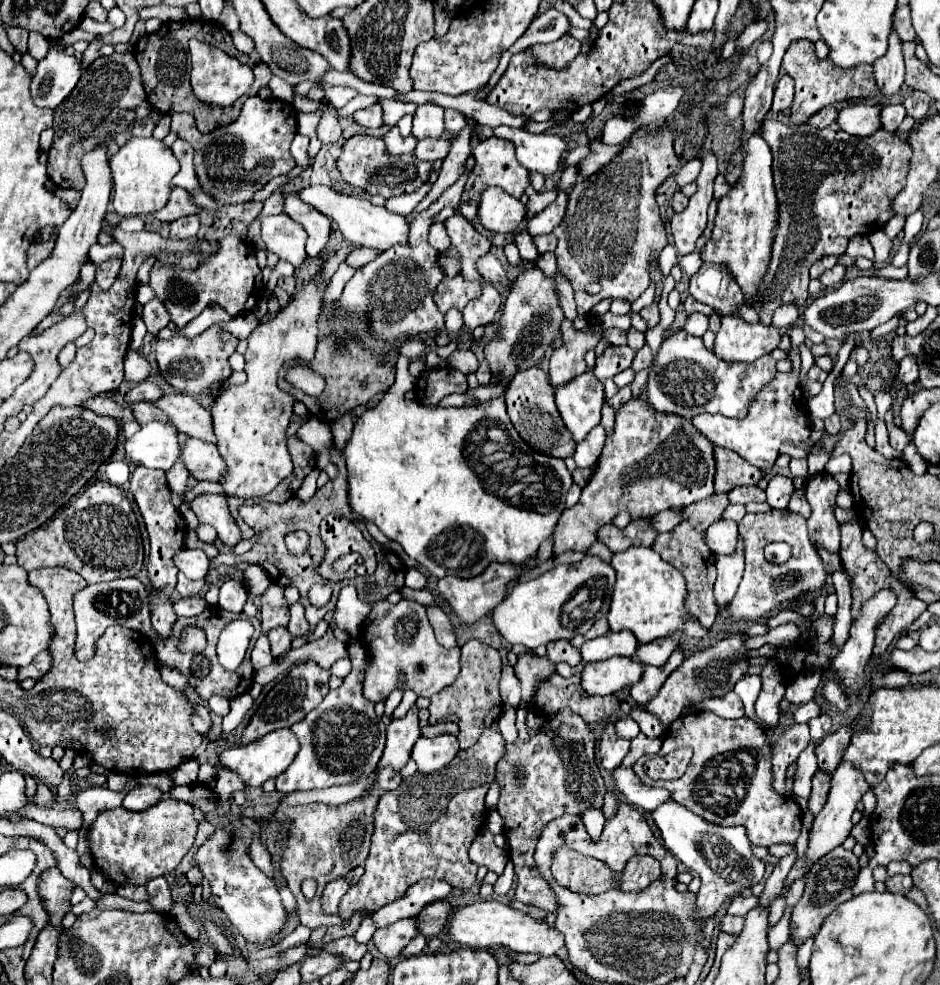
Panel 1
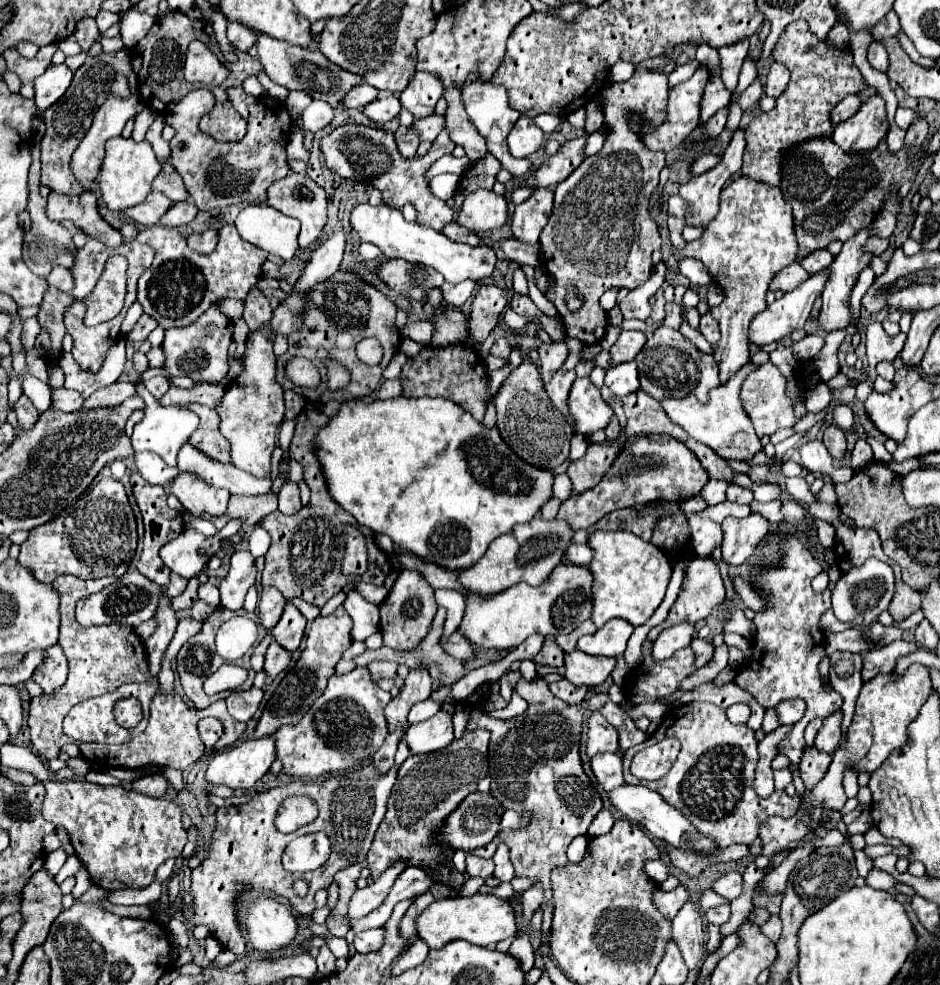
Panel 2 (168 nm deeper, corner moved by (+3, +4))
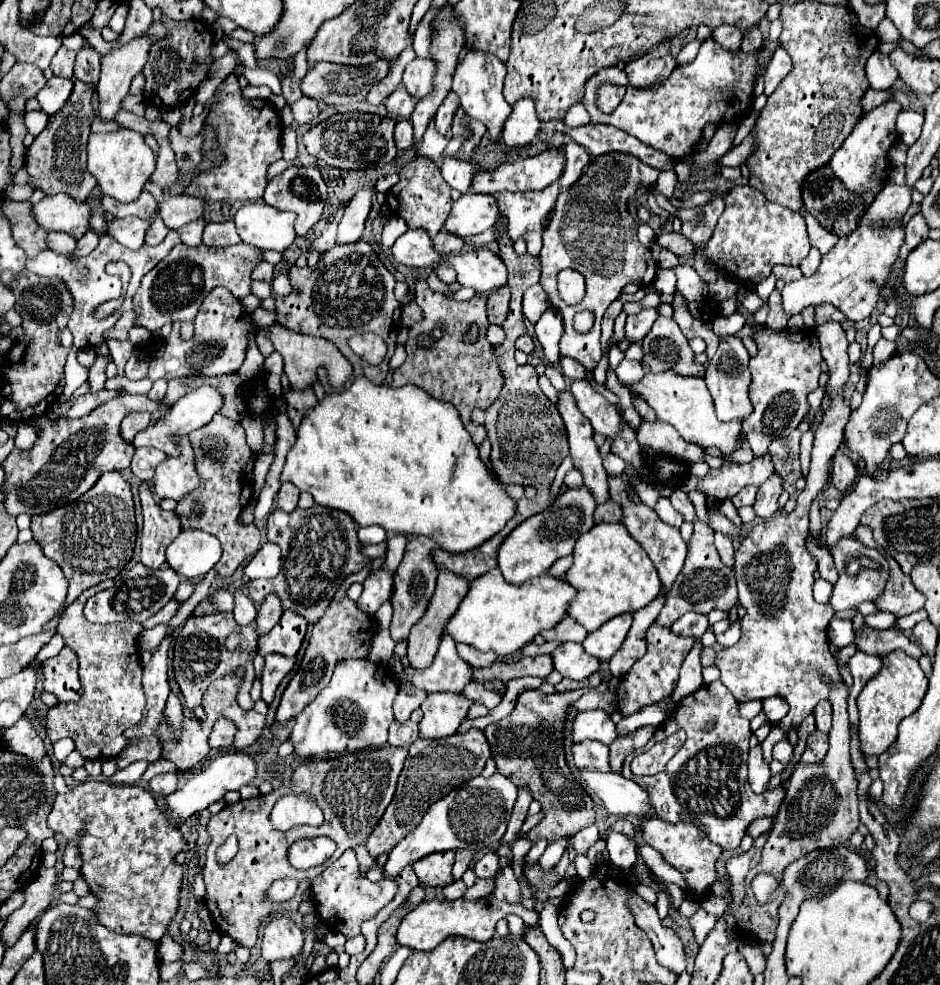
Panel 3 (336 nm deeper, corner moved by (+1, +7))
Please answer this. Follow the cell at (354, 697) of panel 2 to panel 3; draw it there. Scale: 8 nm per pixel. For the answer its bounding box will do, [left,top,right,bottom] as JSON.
[290,659,398,757]

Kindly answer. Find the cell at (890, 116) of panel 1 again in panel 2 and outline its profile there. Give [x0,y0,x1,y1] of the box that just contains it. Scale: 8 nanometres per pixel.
[896,106,914,128]

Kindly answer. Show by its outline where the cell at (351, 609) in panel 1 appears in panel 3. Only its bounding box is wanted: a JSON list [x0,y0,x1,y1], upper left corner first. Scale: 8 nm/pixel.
[386,535,408,573]

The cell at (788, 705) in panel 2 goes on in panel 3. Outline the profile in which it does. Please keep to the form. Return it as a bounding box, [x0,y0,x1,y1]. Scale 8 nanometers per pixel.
[762,697,788,723]

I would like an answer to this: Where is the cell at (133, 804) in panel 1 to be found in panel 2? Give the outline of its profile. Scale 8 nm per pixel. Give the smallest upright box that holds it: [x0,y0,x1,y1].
[132,774,168,798]

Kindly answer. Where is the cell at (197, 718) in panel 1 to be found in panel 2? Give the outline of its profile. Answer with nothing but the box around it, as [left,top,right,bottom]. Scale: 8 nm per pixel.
[198,718,224,748]

